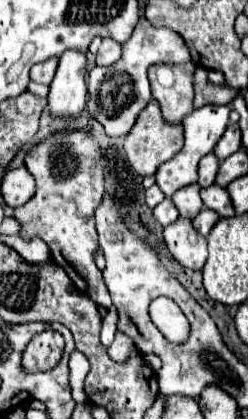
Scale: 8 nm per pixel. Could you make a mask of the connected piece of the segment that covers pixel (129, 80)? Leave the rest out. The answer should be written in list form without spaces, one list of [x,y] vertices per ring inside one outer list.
[[[141,19],[129,41],[123,43],[123,55],[109,67],[95,67],[89,73],[89,113],[97,119],[109,137],[121,137],[131,131],[141,109],[151,101],[147,69],[155,63],[185,63],[189,61],[189,49],[183,45],[181,35],[167,27],[155,27],[147,19]]]

